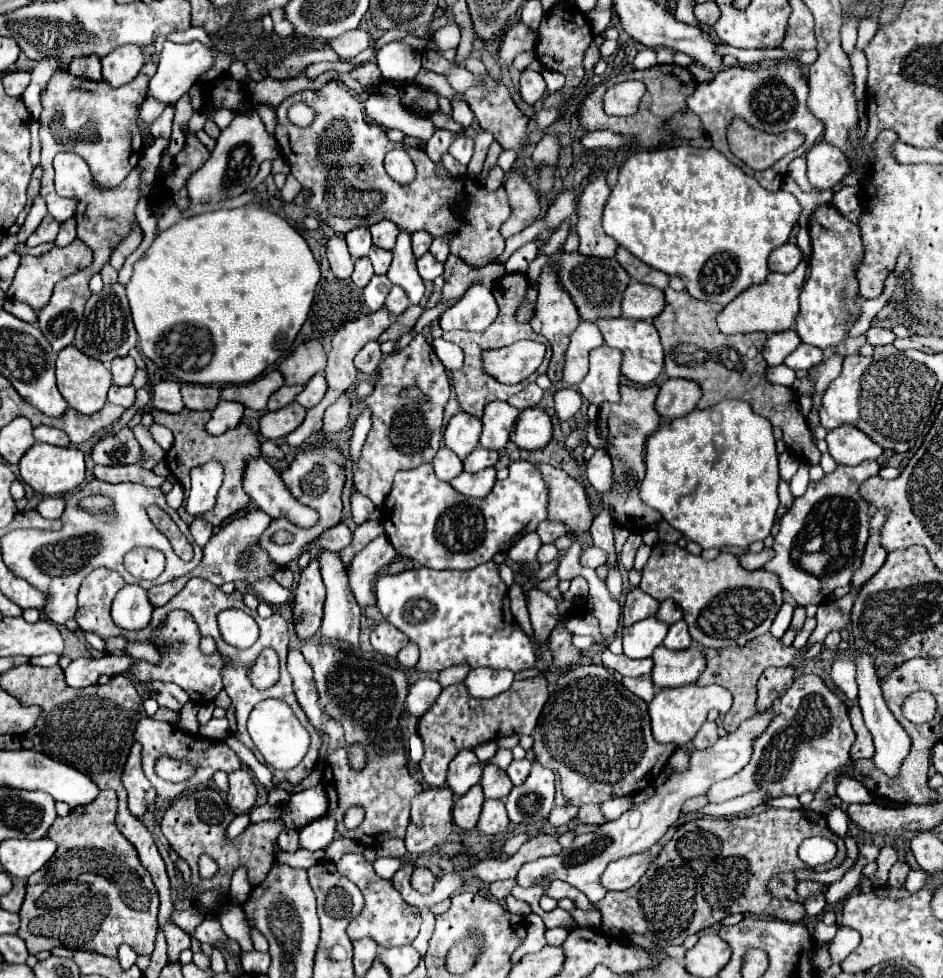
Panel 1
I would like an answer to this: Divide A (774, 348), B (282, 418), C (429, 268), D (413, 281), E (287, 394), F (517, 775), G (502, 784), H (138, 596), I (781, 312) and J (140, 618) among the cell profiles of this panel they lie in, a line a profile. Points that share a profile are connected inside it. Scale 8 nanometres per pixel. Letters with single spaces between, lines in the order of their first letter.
A
B
C
D
E
F
G
H J
I

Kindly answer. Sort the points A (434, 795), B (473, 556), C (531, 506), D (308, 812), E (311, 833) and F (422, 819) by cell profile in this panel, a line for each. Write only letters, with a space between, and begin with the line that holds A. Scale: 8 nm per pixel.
A F
B C
D
E

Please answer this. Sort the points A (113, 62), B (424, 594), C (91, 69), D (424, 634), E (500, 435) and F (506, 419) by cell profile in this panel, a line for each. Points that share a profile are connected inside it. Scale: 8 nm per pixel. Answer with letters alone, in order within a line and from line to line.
A
B D
C
E F

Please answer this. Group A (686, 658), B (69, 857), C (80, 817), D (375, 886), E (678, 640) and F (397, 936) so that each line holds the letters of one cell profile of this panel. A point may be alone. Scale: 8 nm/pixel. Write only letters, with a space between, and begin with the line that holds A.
A
B C
D F
E

